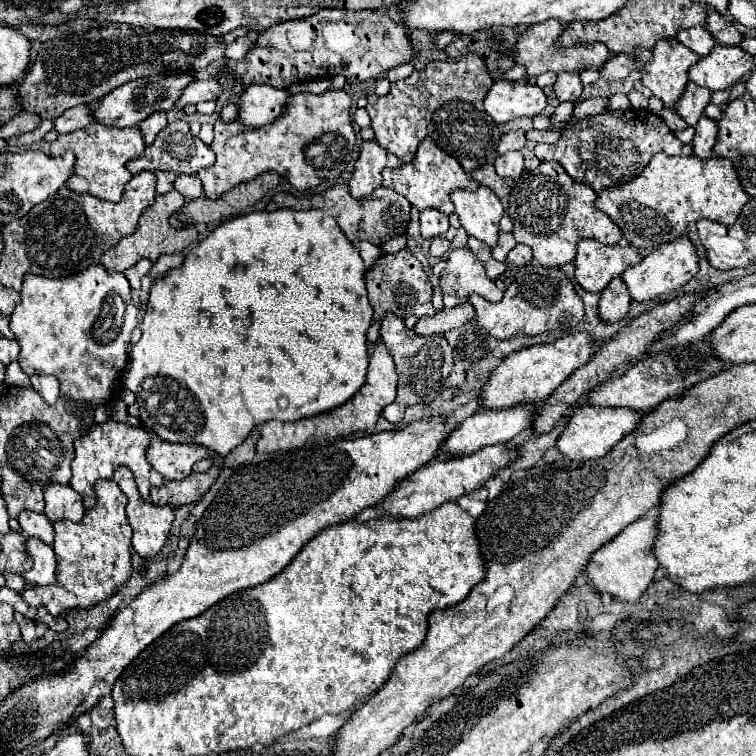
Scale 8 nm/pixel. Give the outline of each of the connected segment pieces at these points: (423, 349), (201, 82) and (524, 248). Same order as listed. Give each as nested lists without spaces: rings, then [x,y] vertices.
[[[388,313],[382,319],[382,329],[380,329],[382,341],[386,345],[386,349],[390,351],[394,363],[396,363],[396,373],[398,373],[398,397],[394,403],[390,403],[386,407],[386,419],[390,423],[398,423],[404,419],[404,411],[410,405],[430,405],[432,401],[436,401],[438,397],[444,395],[444,377],[446,377],[446,369],[444,365],[434,365],[434,361],[430,359],[430,337],[420,337],[416,335],[412,329],[408,329],[404,325],[404,319]]]
[[[196,79],[184,89],[184,95],[176,101],[176,107],[186,107],[190,103],[196,105],[200,101],[218,99],[222,93],[224,93],[224,87],[218,83],[218,79]]]
[[[516,245],[510,253],[508,253],[508,263],[512,265],[526,265],[532,259],[532,249],[528,245]]]

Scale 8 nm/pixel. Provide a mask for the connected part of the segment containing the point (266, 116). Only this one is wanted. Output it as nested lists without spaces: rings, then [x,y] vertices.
[[[252,85],[240,99],[238,121],[250,127],[272,123],[284,113],[290,97],[292,93],[286,89],[276,89],[272,85]]]

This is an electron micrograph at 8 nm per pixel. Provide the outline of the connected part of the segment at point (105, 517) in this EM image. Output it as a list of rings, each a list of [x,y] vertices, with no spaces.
[[[96,481],[96,505],[86,511],[80,523],[72,521],[56,521],[54,531],[54,551],[58,555],[58,581],[54,585],[34,585],[28,587],[22,597],[28,605],[40,607],[44,605],[50,615],[58,615],[70,609],[88,609],[108,597],[116,595],[130,579],[130,549],[132,549],[132,525],[128,523],[126,505],[128,497],[120,491],[120,487],[108,481]]]

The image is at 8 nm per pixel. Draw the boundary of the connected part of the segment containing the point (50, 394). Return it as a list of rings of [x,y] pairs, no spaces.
[[[32,375],[30,377],[32,387],[48,399],[48,403],[56,403],[60,397],[60,379],[56,375]]]

